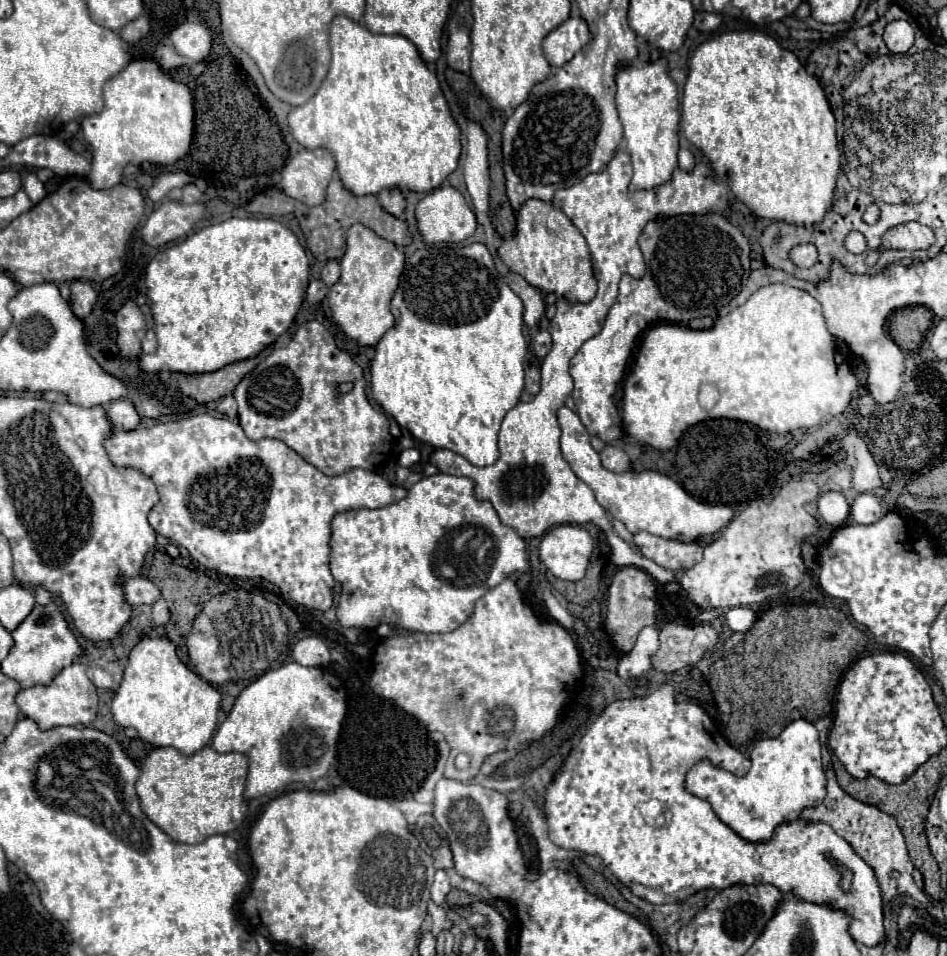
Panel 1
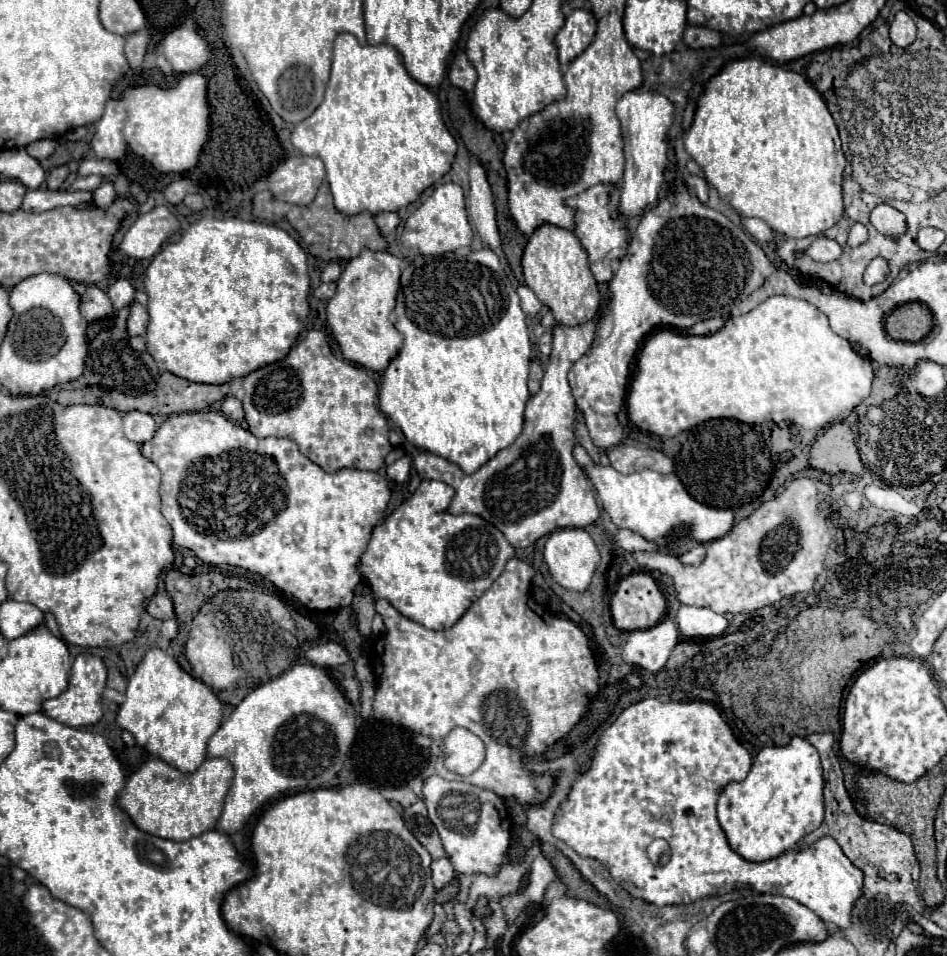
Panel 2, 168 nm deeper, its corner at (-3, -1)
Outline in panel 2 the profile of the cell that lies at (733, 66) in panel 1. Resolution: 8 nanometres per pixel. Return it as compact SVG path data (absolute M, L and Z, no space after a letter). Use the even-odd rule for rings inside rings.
M745 57L729 59L709 81L703 83L701 95L697 97L697 109L695 109L693 123L691 123L691 127L689 127L689 131L687 131L684 138L684 146L687 153L703 167L707 183L711 183L719 191L723 203L731 205L743 217L759 217L759 219L763 219L773 231L783 233L785 237L803 239L803 237L819 235L819 233L827 231L829 227L833 227L839 221L839 217L843 215L841 183L843 183L845 155L843 155L843 149L841 149L841 139L839 139L837 125L835 125L823 97L819 95L819 91L803 75L787 69L785 65L775 65L775 63L769 63L765 59L745 59Z

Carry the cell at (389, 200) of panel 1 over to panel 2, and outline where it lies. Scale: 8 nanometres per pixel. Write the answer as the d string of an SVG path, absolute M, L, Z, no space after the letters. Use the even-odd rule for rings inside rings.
M383 211L383 213L377 213L375 215L375 223L377 223L377 227L381 229L381 233L387 237L387 235L391 235L393 231L395 231L395 227L399 225L399 213L397 211Z

